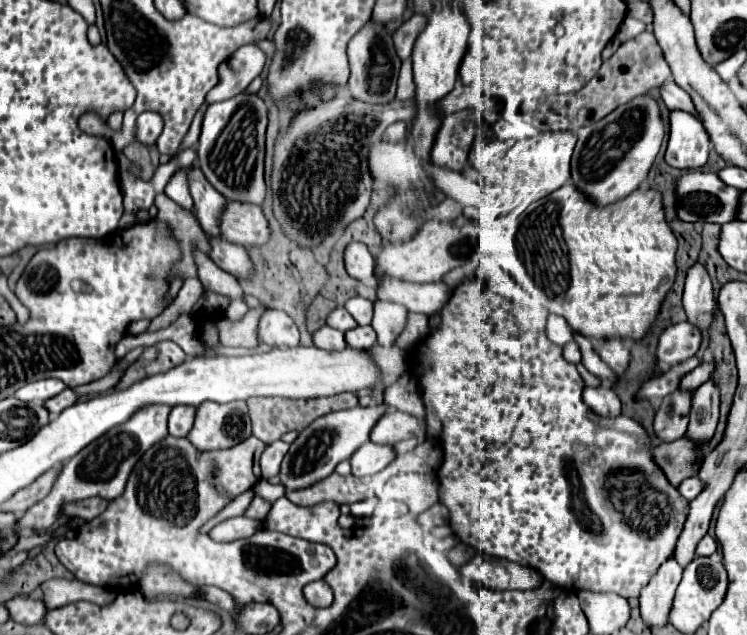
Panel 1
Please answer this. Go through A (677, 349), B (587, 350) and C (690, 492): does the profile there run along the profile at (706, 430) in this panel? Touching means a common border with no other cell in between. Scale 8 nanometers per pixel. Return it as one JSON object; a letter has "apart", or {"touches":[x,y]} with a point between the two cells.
{"A":"apart","B":"apart","C":"apart"}

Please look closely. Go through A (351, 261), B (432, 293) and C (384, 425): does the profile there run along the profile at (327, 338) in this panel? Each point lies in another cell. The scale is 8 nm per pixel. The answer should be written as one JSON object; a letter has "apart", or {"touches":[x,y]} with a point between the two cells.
{"A":"apart","B":"apart","C":"apart"}

